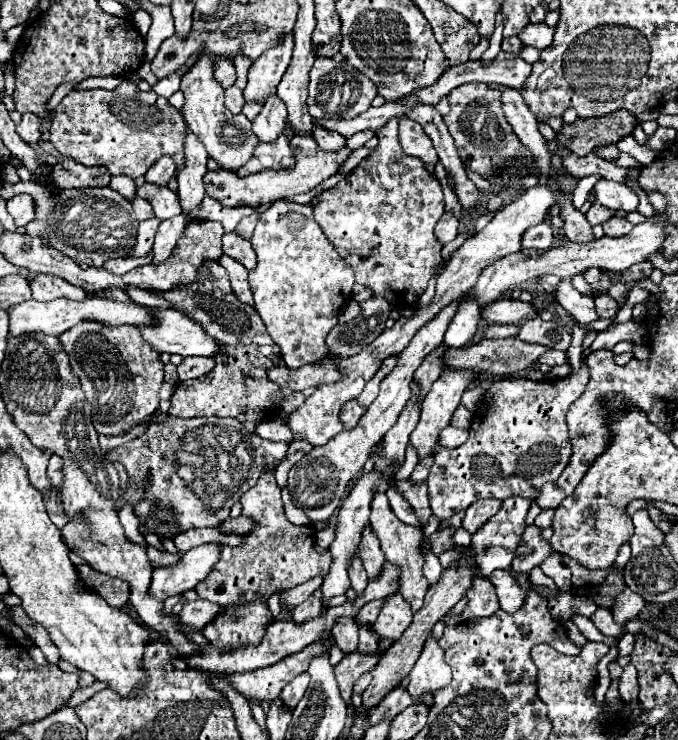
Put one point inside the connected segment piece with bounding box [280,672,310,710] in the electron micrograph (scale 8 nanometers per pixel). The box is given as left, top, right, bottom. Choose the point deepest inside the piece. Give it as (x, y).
(293, 691)

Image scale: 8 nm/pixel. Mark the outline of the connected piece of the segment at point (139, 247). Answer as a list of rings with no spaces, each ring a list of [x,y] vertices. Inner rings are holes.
[[[150,218],[146,222],[140,222],[138,226],[138,236],[136,236],[136,248],[132,248],[130,258],[140,258],[152,252],[152,244],[154,244],[154,234],[158,228],[160,220],[158,218]]]

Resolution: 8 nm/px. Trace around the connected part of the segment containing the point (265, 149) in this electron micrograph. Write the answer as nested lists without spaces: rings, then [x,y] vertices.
[[[284,134],[276,140],[276,144],[264,144],[264,142],[260,142],[260,146],[254,152],[254,160],[250,164],[246,164],[242,170],[238,170],[238,174],[240,176],[252,174],[260,166],[262,168],[272,168],[272,170],[287,169],[293,167],[296,163],[290,147],[290,140]]]

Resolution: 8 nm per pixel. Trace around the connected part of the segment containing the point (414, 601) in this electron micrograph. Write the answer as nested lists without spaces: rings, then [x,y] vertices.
[[[376,494],[372,500],[372,516],[370,516],[370,528],[374,536],[380,540],[380,548],[386,554],[386,560],[390,564],[396,564],[400,568],[400,580],[398,580],[398,592],[404,596],[404,600],[410,602],[412,612],[418,612],[424,604],[424,596],[428,592],[428,582],[422,574],[424,566],[424,552],[422,552],[422,528],[410,526],[400,522],[394,512],[388,506],[386,494]]]

